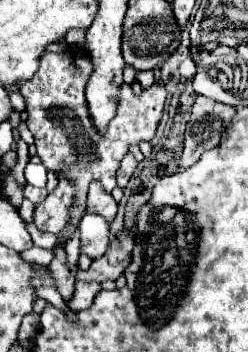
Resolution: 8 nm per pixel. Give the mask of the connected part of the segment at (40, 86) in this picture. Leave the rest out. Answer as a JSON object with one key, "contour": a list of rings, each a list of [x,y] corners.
{"contour":[[[70,45],[68,53],[44,53],[36,77],[20,85],[20,93],[26,99],[26,125],[36,139],[34,145],[38,149],[38,157],[42,159],[46,169],[64,173],[76,187],[76,201],[70,209],[70,225],[60,233],[58,243],[66,243],[72,237],[80,217],[86,213],[86,193],[90,181],[98,179],[102,181],[104,189],[112,191],[116,187],[118,165],[128,153],[128,147],[138,145],[140,141],[150,141],[154,137],[166,99],[166,89],[162,83],[154,83],[140,97],[132,93],[130,85],[122,85],[118,113],[110,121],[108,131],[102,135],[94,129],[86,109],[84,87],[90,73],[90,57],[80,51],[80,47]]]}

